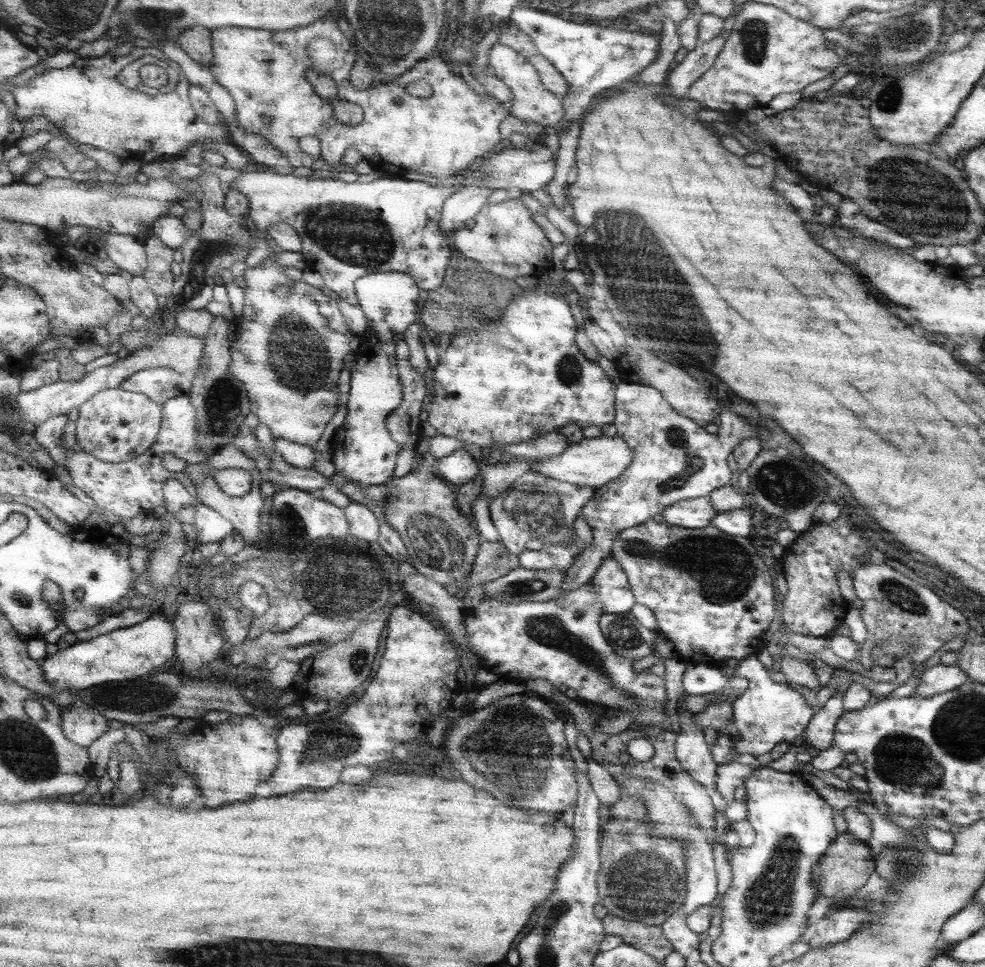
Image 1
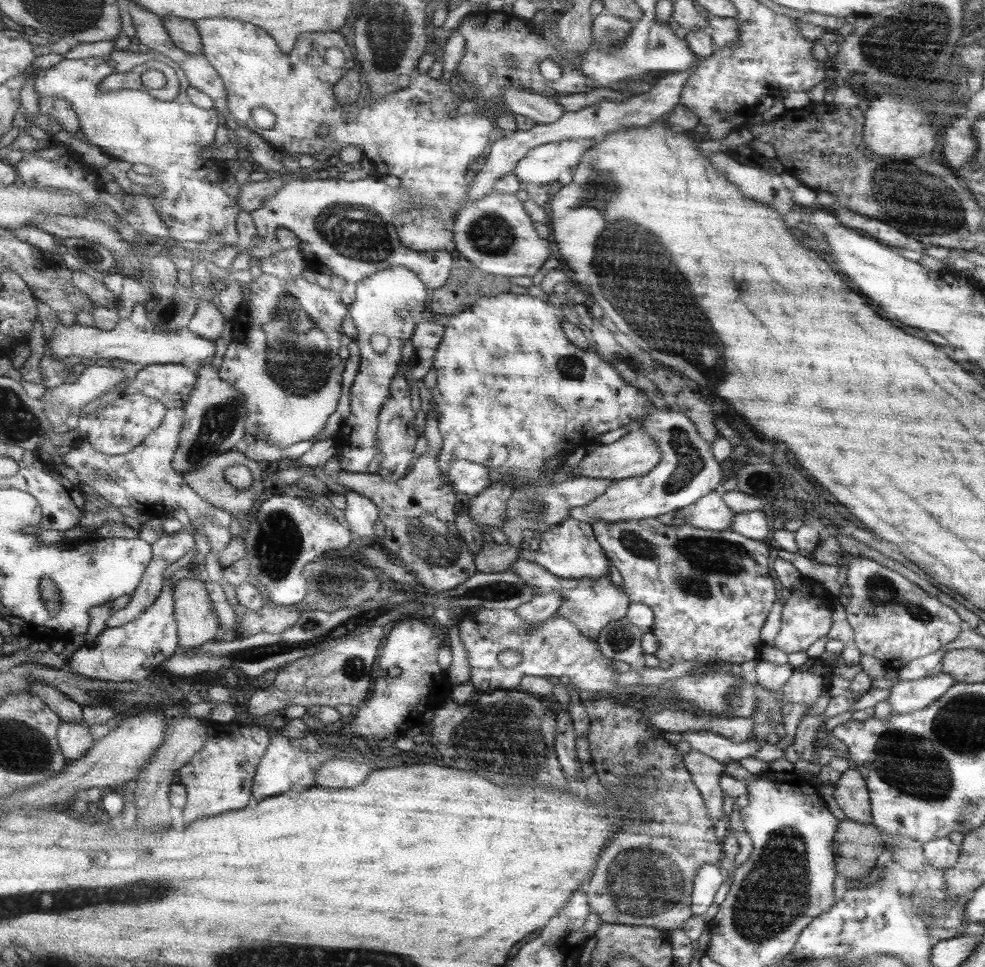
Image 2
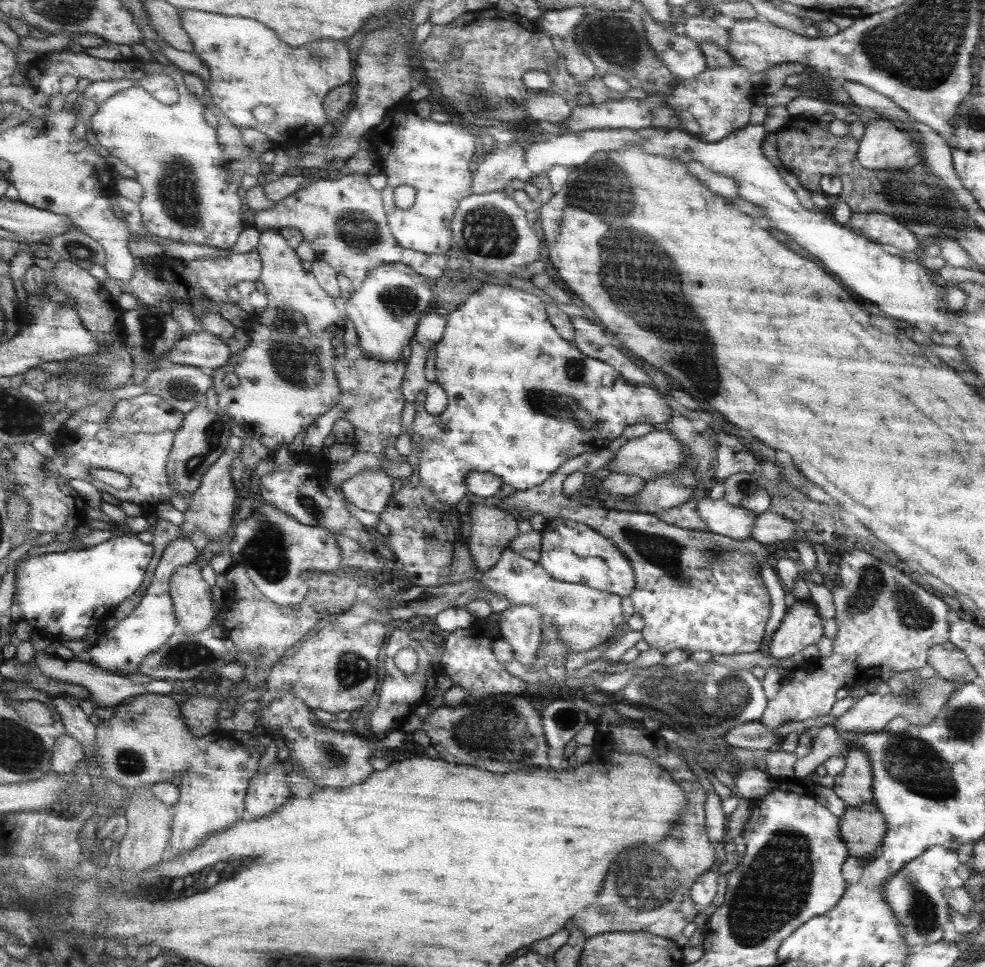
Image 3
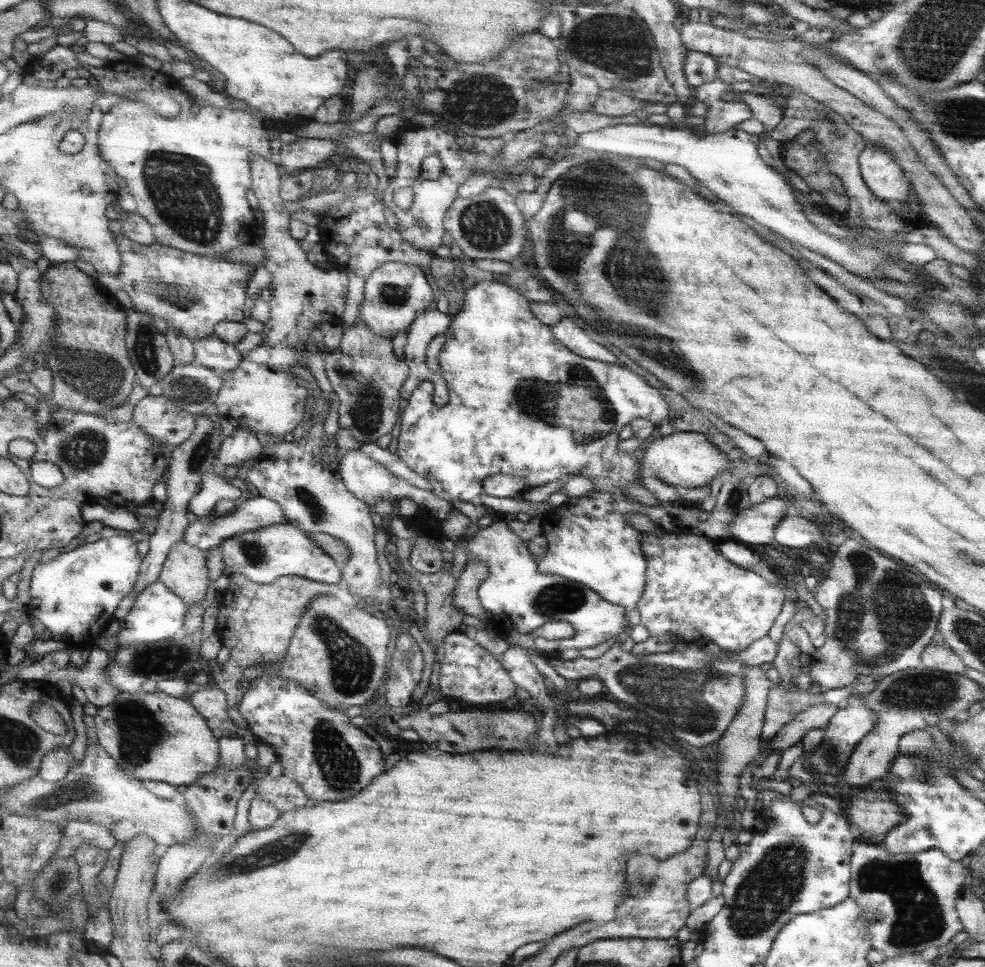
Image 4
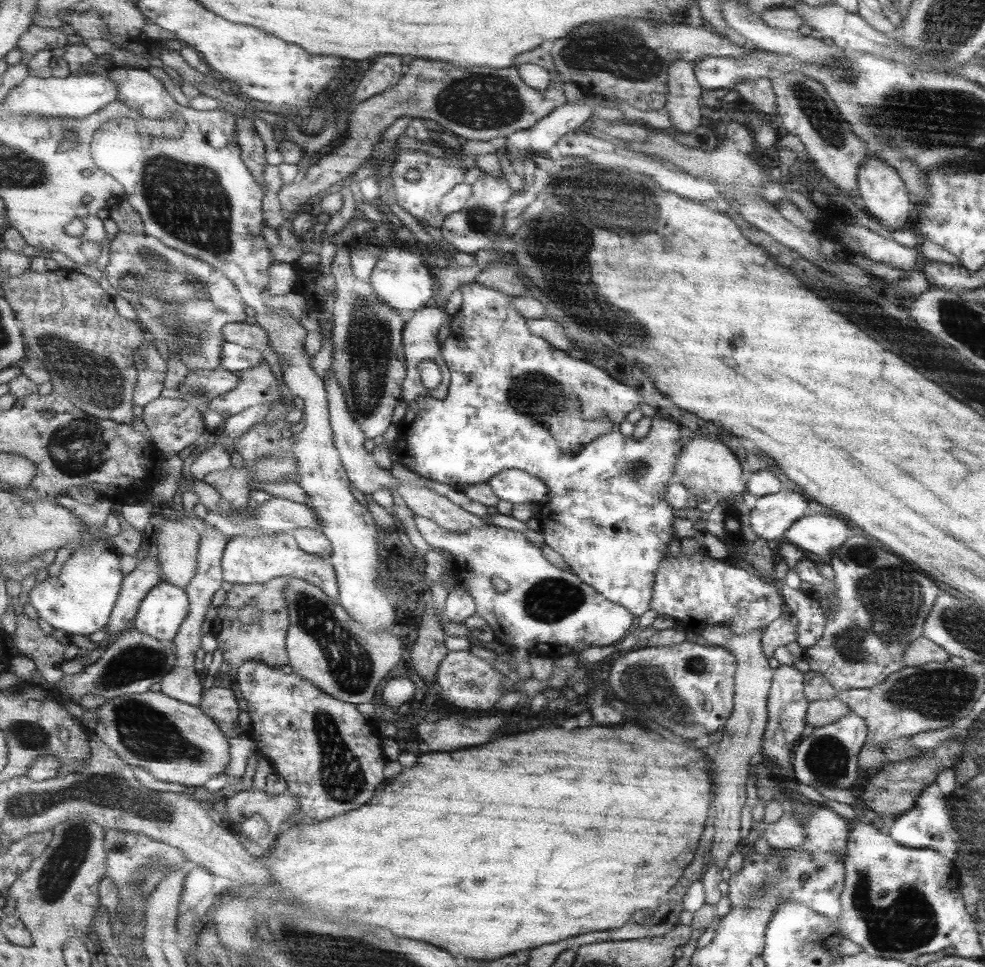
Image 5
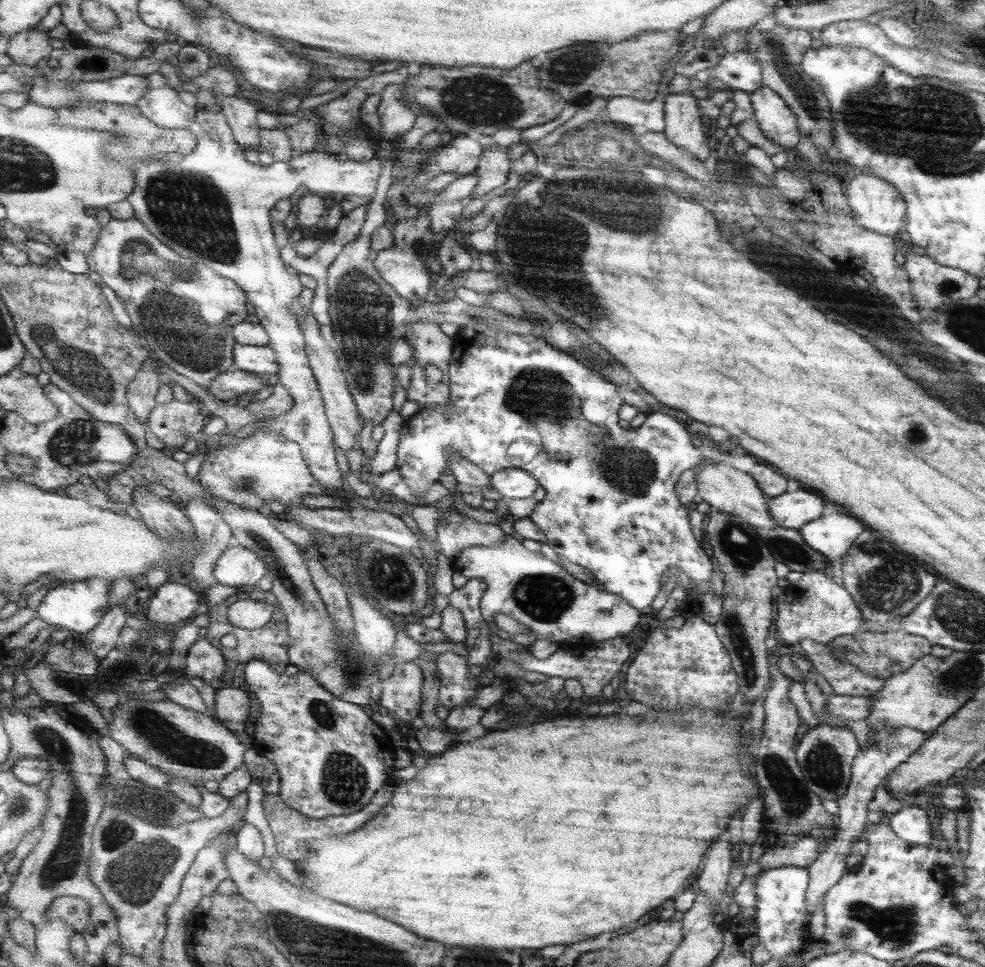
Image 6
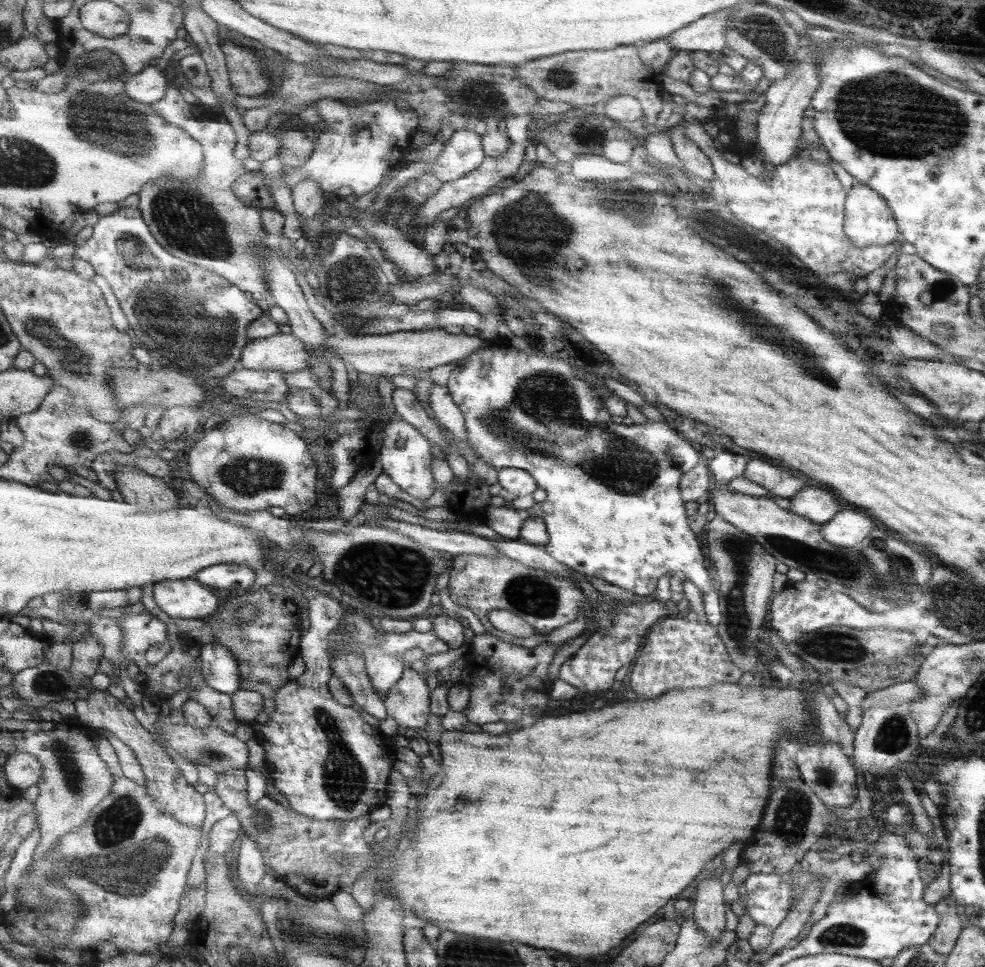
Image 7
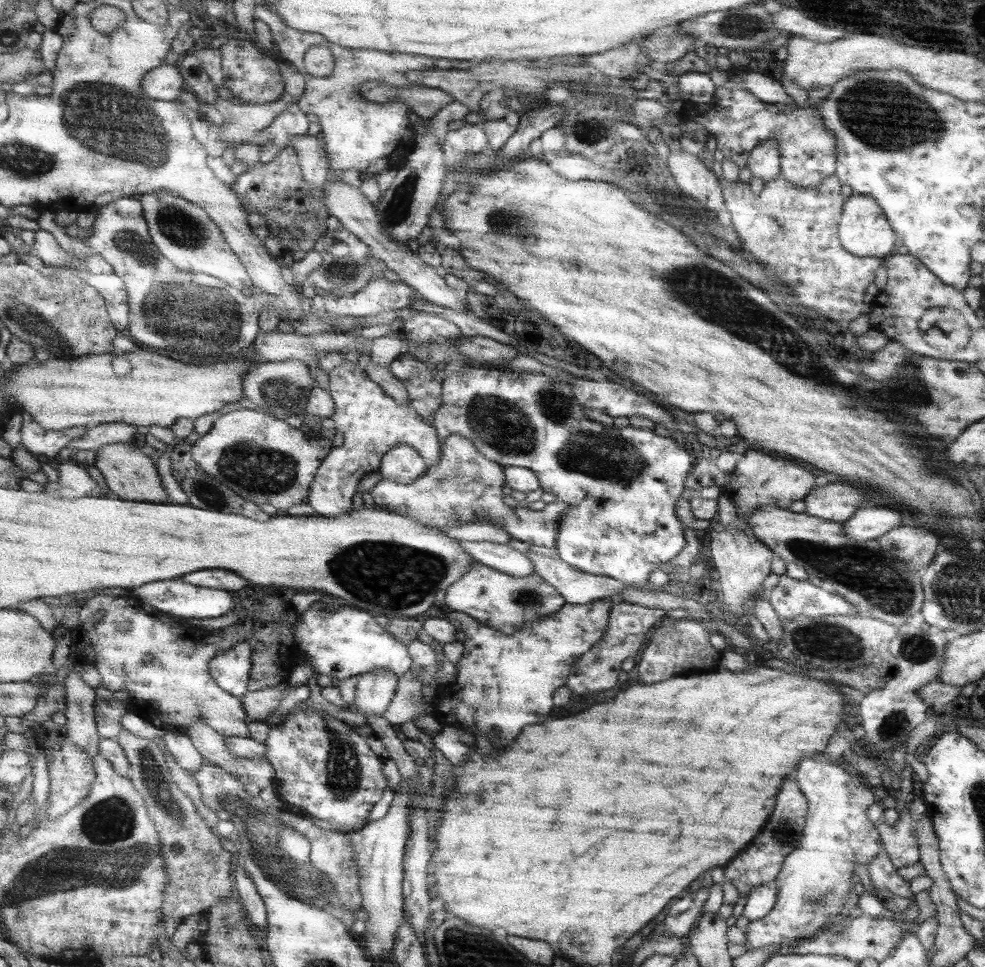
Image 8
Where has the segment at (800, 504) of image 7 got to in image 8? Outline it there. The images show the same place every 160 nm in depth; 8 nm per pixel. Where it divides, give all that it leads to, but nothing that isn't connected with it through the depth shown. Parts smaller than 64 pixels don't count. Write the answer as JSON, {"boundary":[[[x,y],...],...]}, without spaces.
{"boundary":[[[827,484],[815,488],[804,498],[805,514],[831,522],[843,522],[867,500],[863,488],[851,484]]]}

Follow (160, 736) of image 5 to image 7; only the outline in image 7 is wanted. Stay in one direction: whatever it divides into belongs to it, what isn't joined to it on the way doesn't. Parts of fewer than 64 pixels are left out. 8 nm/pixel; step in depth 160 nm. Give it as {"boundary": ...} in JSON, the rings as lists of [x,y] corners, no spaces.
{"boundary":[[[170,715],[165,722],[154,721],[154,723],[164,741],[167,740],[168,746],[195,766],[209,766],[218,773],[224,773],[226,770],[248,769],[247,762],[251,754],[249,754],[247,742],[223,730],[216,722],[212,722],[205,730],[193,726],[186,719],[184,723],[173,723]]]}

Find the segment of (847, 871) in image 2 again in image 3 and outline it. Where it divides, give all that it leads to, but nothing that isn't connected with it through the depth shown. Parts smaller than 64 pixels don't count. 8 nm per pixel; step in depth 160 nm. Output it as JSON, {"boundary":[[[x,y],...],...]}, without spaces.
{"boundary":[[[871,802],[859,806],[845,806],[838,818],[838,834],[845,844],[849,857],[855,857],[861,865],[870,860],[878,851],[885,835],[885,822],[879,809]]]}

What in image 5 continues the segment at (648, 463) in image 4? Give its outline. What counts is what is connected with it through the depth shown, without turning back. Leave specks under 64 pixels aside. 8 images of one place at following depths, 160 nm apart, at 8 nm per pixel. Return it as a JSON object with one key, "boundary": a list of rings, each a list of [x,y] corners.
{"boundary":[[[701,435],[686,438],[686,442],[677,455],[676,468],[671,482],[683,484],[696,498],[705,496],[710,503],[717,503],[720,500],[732,502],[732,500],[742,498],[746,493],[746,486],[740,479],[741,466],[732,450],[727,448],[727,444],[713,442],[711,438]]]}

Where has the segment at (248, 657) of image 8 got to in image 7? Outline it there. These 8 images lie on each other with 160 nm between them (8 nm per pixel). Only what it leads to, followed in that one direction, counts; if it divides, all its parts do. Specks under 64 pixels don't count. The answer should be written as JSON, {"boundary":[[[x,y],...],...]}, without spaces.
{"boundary":[[[217,642],[202,645],[202,673],[205,682],[219,692],[233,695],[242,689],[242,663],[226,646]]]}

